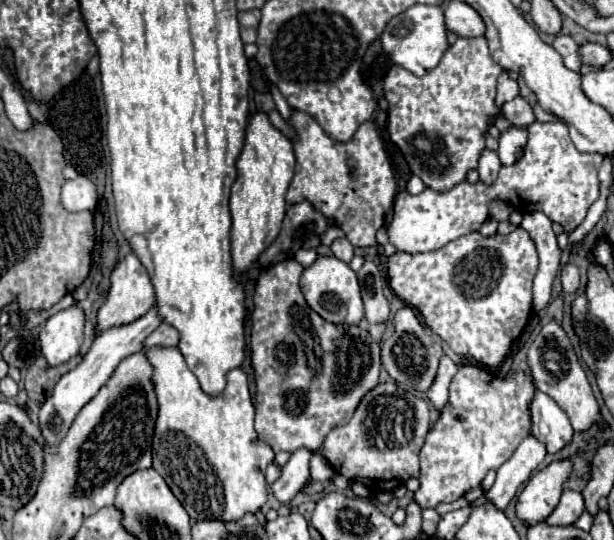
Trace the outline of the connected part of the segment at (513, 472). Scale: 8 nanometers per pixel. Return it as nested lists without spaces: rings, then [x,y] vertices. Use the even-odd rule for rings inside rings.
[[[530,434],[528,438],[522,440],[522,444],[516,448],[510,460],[498,468],[492,490],[478,498],[472,506],[480,506],[484,500],[492,500],[496,508],[504,510],[514,498],[518,486],[530,478],[532,470],[536,470],[544,458],[546,458],[544,444]]]

